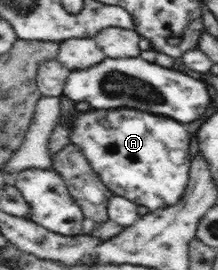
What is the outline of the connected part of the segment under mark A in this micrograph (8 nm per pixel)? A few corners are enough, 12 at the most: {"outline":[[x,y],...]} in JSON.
{"outline":[[134,108],[72,119],[114,195],[151,211],[189,184],[191,134]]}

